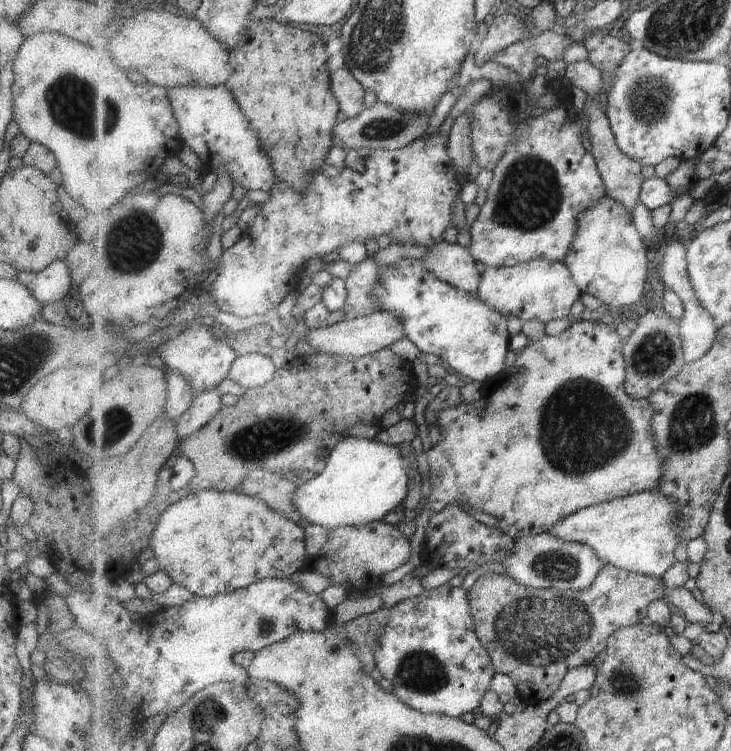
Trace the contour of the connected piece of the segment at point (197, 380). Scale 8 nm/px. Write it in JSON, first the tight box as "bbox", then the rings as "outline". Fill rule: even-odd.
{"bbox":[158,318,239,397],"outline":[[[200,318],[193,319],[182,333],[169,339],[168,343],[163,341],[159,344],[158,356],[165,365],[181,373],[190,382],[195,397],[215,389],[219,382],[228,378],[234,362],[239,357],[236,350],[209,332],[209,327],[203,325]]]}

